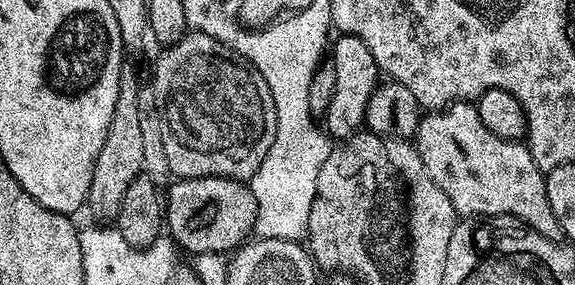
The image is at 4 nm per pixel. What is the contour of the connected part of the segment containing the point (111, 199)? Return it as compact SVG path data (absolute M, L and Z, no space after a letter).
M129 62L121 65L121 89L119 98L115 98L115 114L111 118L111 126L107 126L107 138L103 142L103 150L99 150L99 158L95 158L95 170L89 187L87 212L97 222L116 221L119 206L123 206L123 194L127 194L127 186L143 172L143 130L139 123L139 84L137 72Z

